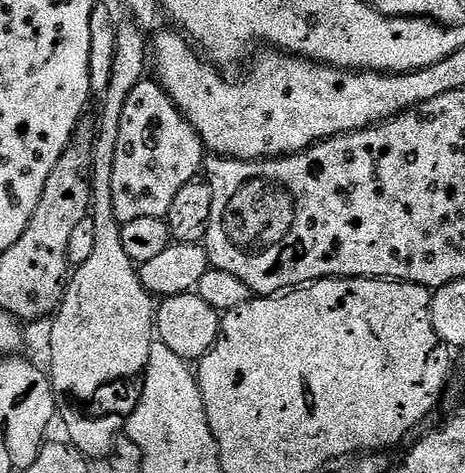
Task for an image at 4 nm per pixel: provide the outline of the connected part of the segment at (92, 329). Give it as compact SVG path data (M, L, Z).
M135 22L117 23L117 42L114 43L114 66L110 73L108 92L102 97L100 128L95 129L96 141L92 151L92 207L90 218L94 222L94 254L86 258L71 273L64 290L64 299L51 321L52 333L48 336L48 348L52 351L50 379L52 392L56 396L58 420L68 431L71 447L81 456L107 457L118 437L125 431L129 416L140 400L141 381L144 367L148 365L150 350L154 343L154 297L146 291L140 281L137 265L122 246L122 225L114 214L114 190L110 190L110 178L114 178L114 153L118 150L118 126L122 126L122 106L140 80L145 79L144 63L150 60L150 44L145 33Z

